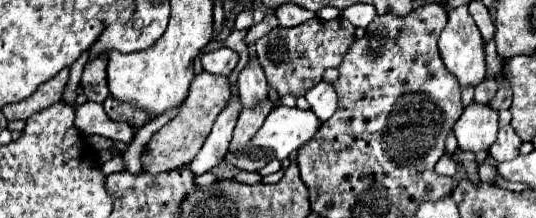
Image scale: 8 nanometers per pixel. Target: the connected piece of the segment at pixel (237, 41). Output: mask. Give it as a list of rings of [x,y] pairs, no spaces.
[[[234,30],[227,40],[225,40],[225,46],[235,50],[239,55],[239,62],[237,66],[233,70],[233,72],[229,75],[228,80],[230,84],[236,83],[238,79],[239,72],[243,70],[245,64],[247,64],[249,60],[249,52],[247,50],[248,45],[244,41],[245,37],[243,35],[238,35],[238,30]]]

